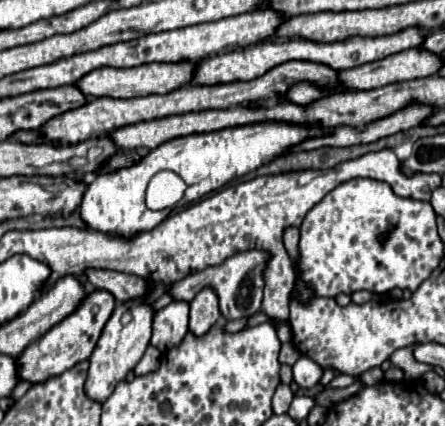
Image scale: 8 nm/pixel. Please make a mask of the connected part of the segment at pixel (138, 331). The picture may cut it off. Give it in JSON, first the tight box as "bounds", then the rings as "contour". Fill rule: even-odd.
{"bounds":[86,297,156,401],"contour":[[[136,297],[130,301],[116,303],[112,317],[108,319],[106,327],[102,329],[102,335],[90,355],[90,369],[86,379],[86,395],[94,401],[106,401],[110,393],[116,389],[118,381],[124,381],[126,375],[136,367],[136,363],[142,359],[146,347],[150,345],[150,333],[152,333],[152,321],[154,321],[156,309],[146,301],[146,297]],[[124,311],[132,311],[132,321],[122,325]]]}

